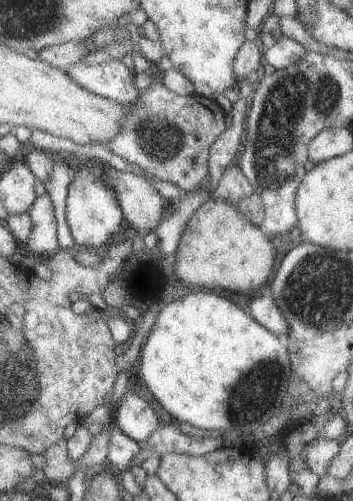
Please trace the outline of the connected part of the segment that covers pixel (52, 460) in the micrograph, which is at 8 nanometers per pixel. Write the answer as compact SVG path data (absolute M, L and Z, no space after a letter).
M61 438L59 442L49 446L42 455L44 458L42 471L47 485L65 485L67 478L75 471L73 461L66 456L65 439Z

